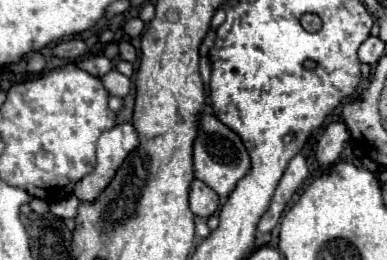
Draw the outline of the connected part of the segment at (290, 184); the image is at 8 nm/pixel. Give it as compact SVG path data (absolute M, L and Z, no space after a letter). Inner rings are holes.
M296 154L290 160L288 168L284 170L284 176L280 178L280 184L278 184L278 188L274 192L274 198L272 198L270 208L264 212L264 216L262 216L260 224L258 224L258 230L260 232L270 232L276 226L278 218L282 216L282 212L286 208L286 202L290 202L290 198L302 186L302 182L306 180L306 176L308 176L306 160L304 160L302 154Z

